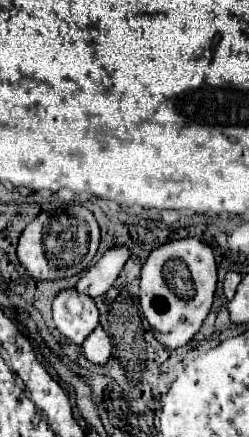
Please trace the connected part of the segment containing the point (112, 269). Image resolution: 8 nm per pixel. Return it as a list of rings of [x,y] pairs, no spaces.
[[[111,248],[107,250],[99,262],[95,262],[83,276],[81,280],[75,284],[75,290],[89,296],[89,298],[99,298],[103,296],[115,282],[115,278],[119,276],[119,272],[123,270],[127,258],[129,258],[129,250],[123,248]]]

